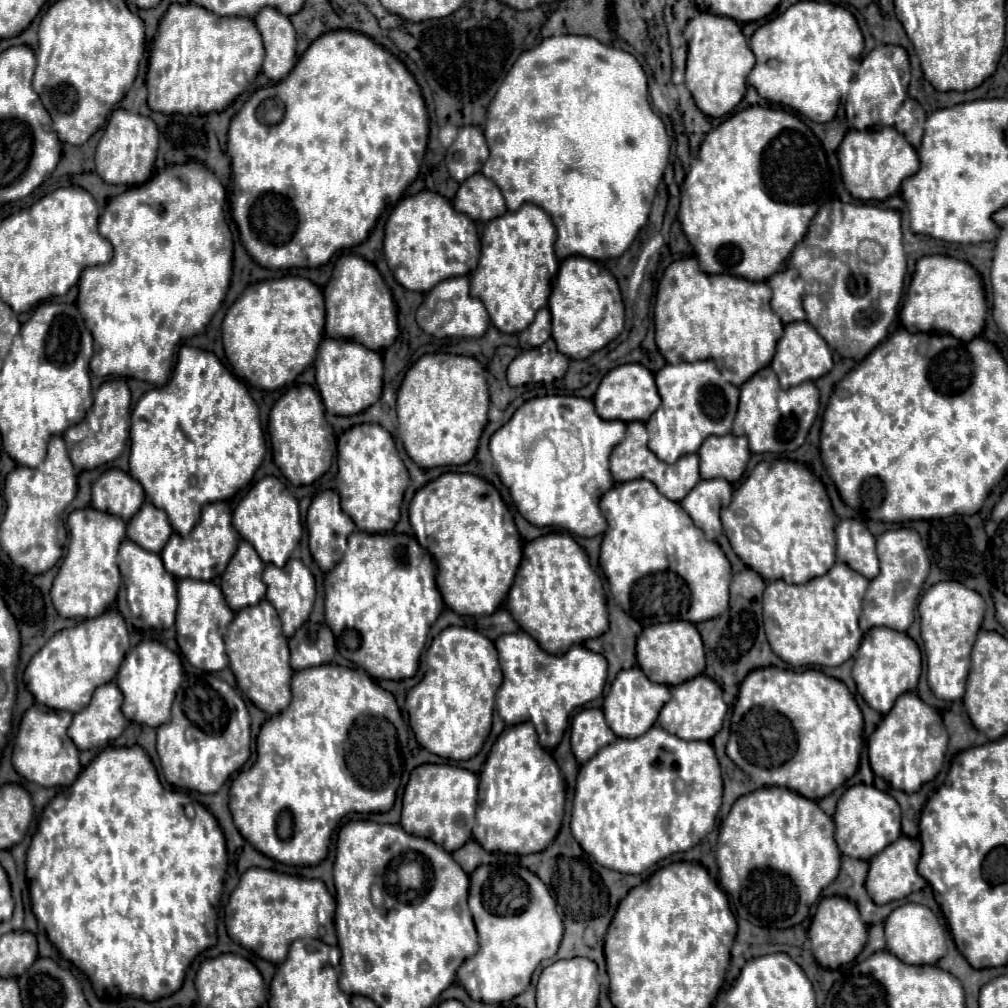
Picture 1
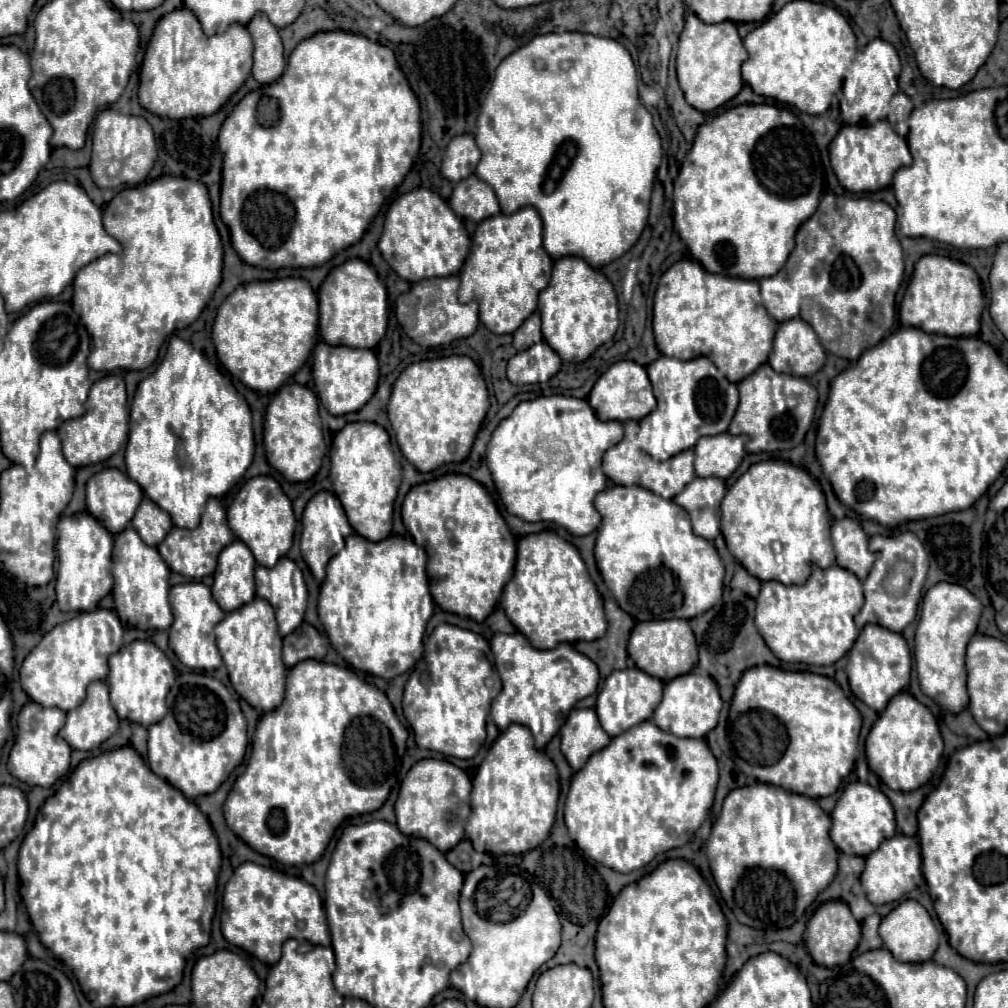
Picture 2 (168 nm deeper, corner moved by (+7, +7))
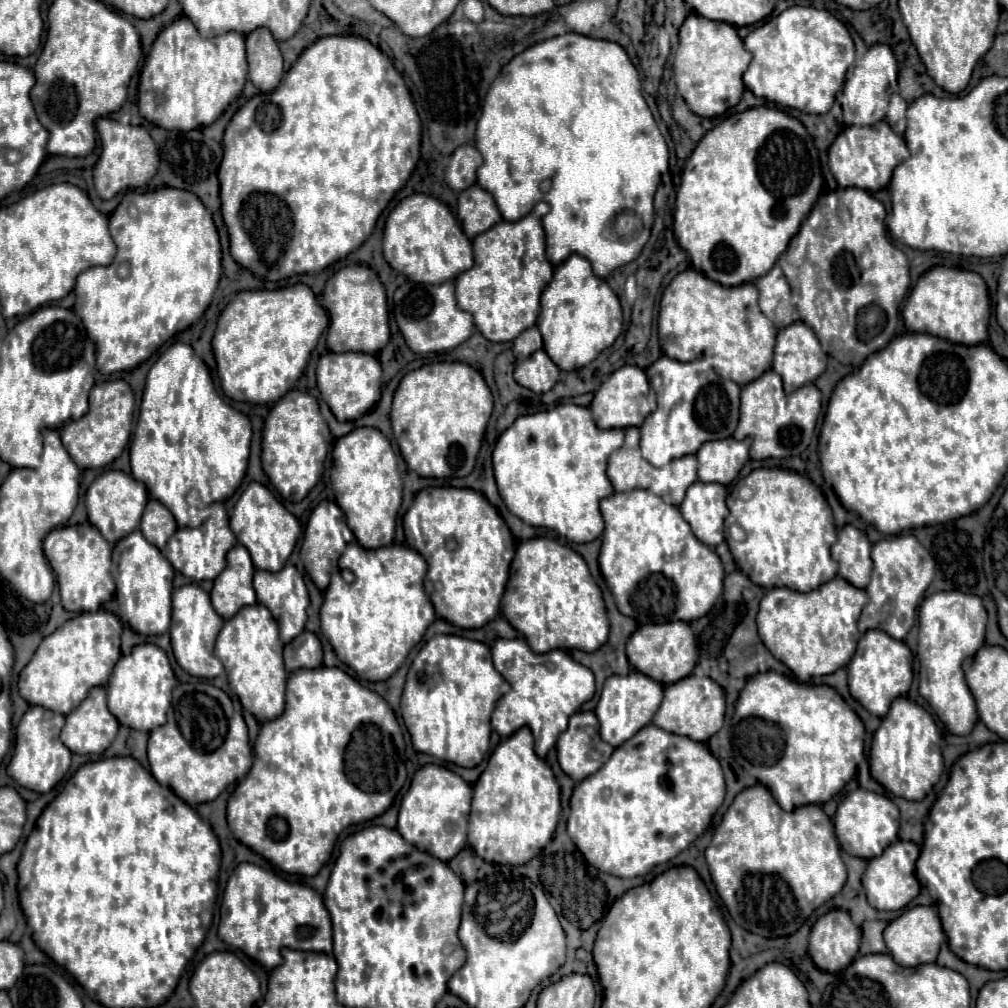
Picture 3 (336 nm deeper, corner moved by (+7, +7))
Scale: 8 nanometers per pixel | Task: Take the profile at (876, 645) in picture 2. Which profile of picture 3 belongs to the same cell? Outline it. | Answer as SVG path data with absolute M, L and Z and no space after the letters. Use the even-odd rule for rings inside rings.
M878 629L866 631L858 641L858 649L852 661L848 663L850 695L872 715L884 717L890 709L892 699L906 695L910 683L912 683L912 653L908 645L904 641L892 639L890 635Z

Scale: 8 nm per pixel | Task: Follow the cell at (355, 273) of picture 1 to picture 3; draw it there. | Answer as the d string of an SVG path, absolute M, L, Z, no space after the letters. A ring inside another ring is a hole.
M348 265L336 271L322 291L322 307L330 315L328 327L328 349L332 353L344 351L362 351L378 353L390 339L388 329L388 309L386 309L386 291L378 275L366 265Z

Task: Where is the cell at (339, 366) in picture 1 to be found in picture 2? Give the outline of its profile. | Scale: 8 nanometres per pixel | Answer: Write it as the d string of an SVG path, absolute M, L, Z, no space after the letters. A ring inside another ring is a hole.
M318 343L312 353L312 375L318 391L320 403L332 415L346 415L362 409L376 391L378 385L378 359L370 349L350 349L332 347L328 343Z

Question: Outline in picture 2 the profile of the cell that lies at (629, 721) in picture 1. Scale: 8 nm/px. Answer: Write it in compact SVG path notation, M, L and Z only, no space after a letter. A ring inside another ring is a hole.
M632 667L632 669L624 669L624 671L612 671L608 675L608 679L604 681L604 687L598 695L598 703L596 703L596 713L598 713L598 721L602 725L602 729L606 729L606 733L610 737L616 737L620 733L624 733L626 729L648 721L658 705L658 701L662 701L662 687L664 683L658 681L656 677L650 677L648 673L642 673L640 669Z

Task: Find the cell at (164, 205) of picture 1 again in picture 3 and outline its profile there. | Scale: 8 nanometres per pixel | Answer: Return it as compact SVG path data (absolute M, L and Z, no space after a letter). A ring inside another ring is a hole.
M160 187L148 193L126 193L110 217L110 235L118 245L112 265L82 271L74 287L74 313L82 319L88 337L96 345L96 369L104 375L136 369L174 333L196 323L214 297L222 259L212 215L194 193L184 189ZM118 263L130 265L130 270L116 270Z

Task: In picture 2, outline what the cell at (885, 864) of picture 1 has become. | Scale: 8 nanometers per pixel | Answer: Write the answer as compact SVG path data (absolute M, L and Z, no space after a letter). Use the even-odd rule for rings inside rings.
M894 835L886 839L874 853L866 857L866 869L860 877L868 901L874 905L894 903L906 893L910 893L912 889L916 889L924 881L920 865L922 865L922 857L920 857L920 843L916 837Z

